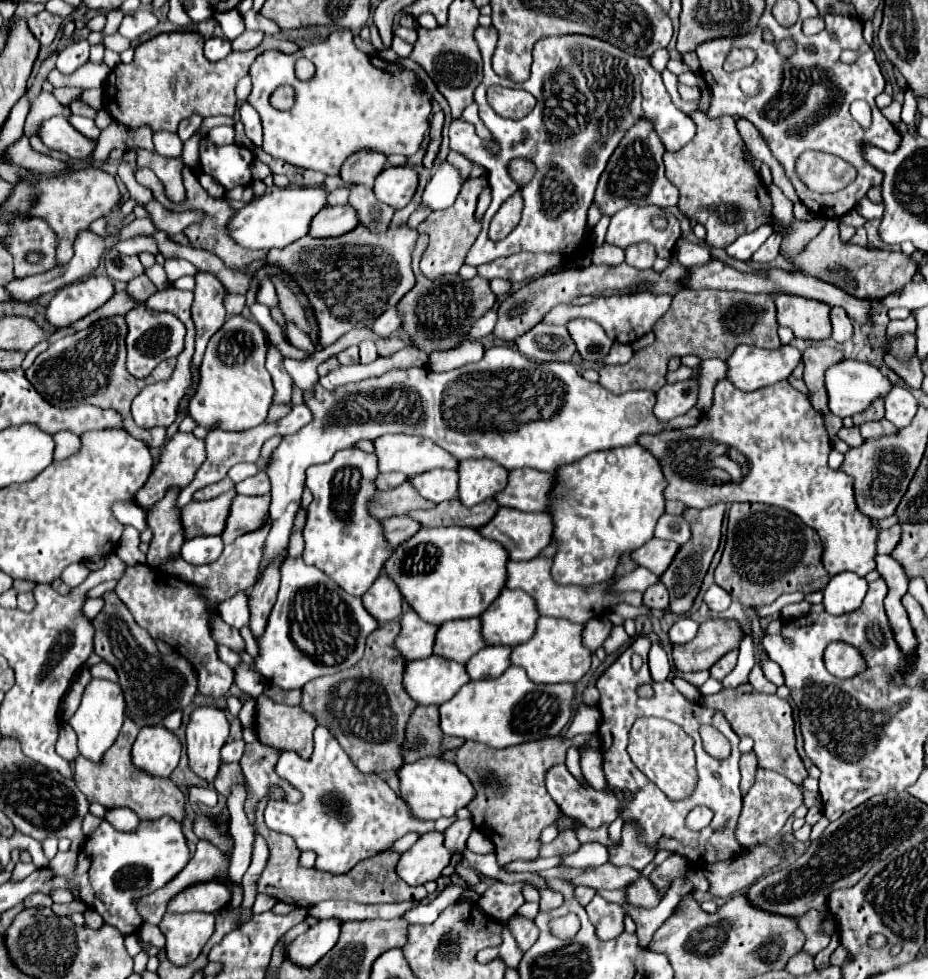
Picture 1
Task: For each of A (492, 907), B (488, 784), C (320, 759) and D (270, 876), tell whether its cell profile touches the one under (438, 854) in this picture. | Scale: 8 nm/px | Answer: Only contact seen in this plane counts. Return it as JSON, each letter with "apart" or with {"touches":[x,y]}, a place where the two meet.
{"A":"apart","B":"apart","C":{"touches":[432,831]},"D":{"touches":[397,873]}}

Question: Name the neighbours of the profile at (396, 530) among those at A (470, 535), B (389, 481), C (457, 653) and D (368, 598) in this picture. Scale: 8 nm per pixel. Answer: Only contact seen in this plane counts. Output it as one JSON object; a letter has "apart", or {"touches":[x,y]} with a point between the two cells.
{"A":{"touches":[407,539]},"B":"apart","C":"apart","D":"apart"}

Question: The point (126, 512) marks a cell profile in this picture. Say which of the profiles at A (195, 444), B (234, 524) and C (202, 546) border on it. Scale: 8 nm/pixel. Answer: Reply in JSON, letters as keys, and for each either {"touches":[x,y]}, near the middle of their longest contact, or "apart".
{"A":{"touches":[139,506]},"B":"apart","C":"apart"}

